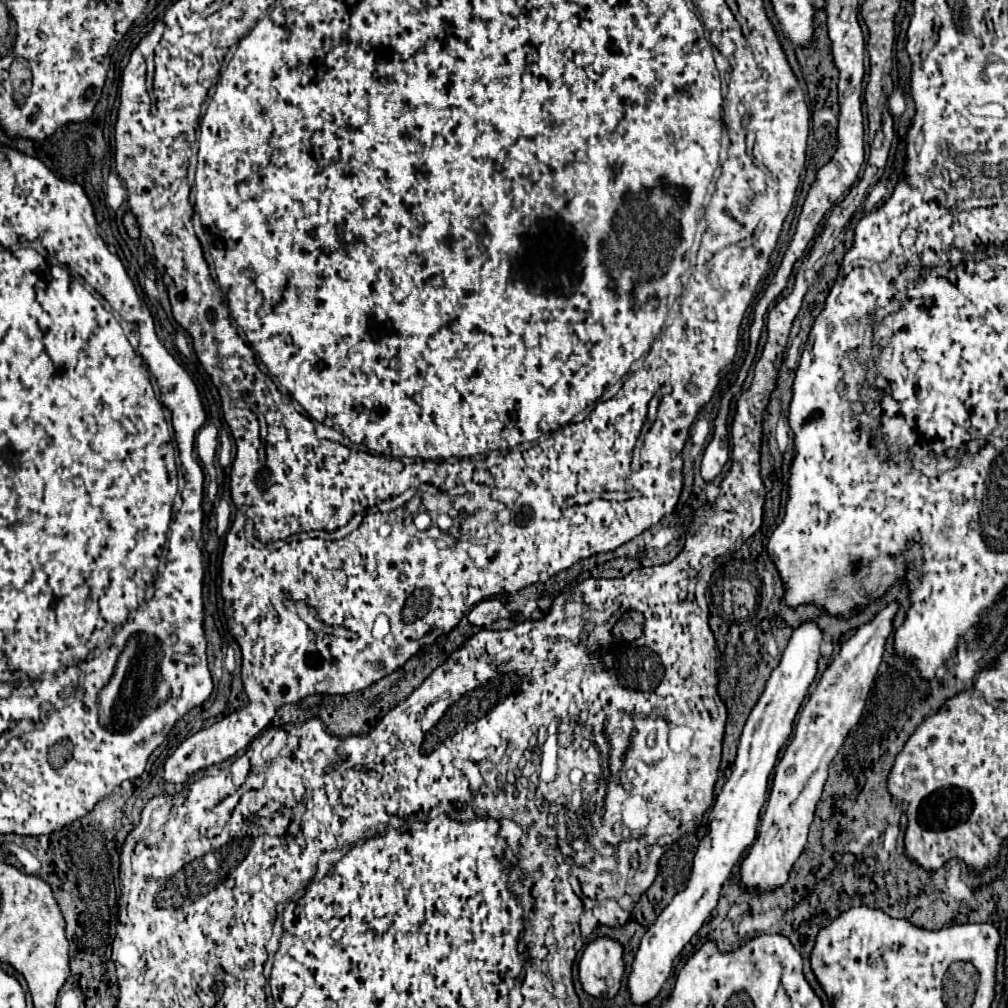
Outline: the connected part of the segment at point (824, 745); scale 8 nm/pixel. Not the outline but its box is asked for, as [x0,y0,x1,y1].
[742,603,898,889]

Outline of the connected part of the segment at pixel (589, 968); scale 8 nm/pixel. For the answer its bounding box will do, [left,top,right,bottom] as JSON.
[578,937,624,997]

